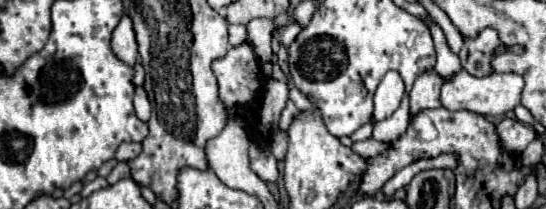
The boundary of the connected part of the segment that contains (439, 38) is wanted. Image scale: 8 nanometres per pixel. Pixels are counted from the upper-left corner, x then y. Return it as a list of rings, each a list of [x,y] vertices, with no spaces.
[[[432,16],[422,18],[422,22],[430,28],[432,38],[434,38],[434,46],[436,46],[436,54],[438,54],[434,70],[436,70],[442,78],[452,76],[454,72],[458,72],[458,70],[462,68],[462,66],[460,66],[460,58],[448,48],[448,44],[446,44],[446,36],[444,36],[442,28],[436,24],[436,20],[434,20]]]

